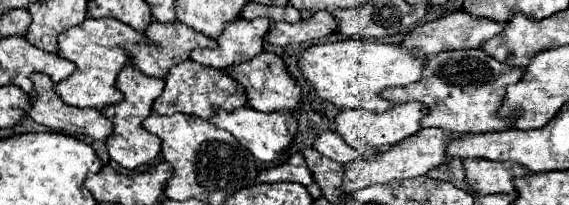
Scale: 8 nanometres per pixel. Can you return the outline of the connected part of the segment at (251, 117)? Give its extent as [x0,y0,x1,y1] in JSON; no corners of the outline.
[208,107,296,163]

